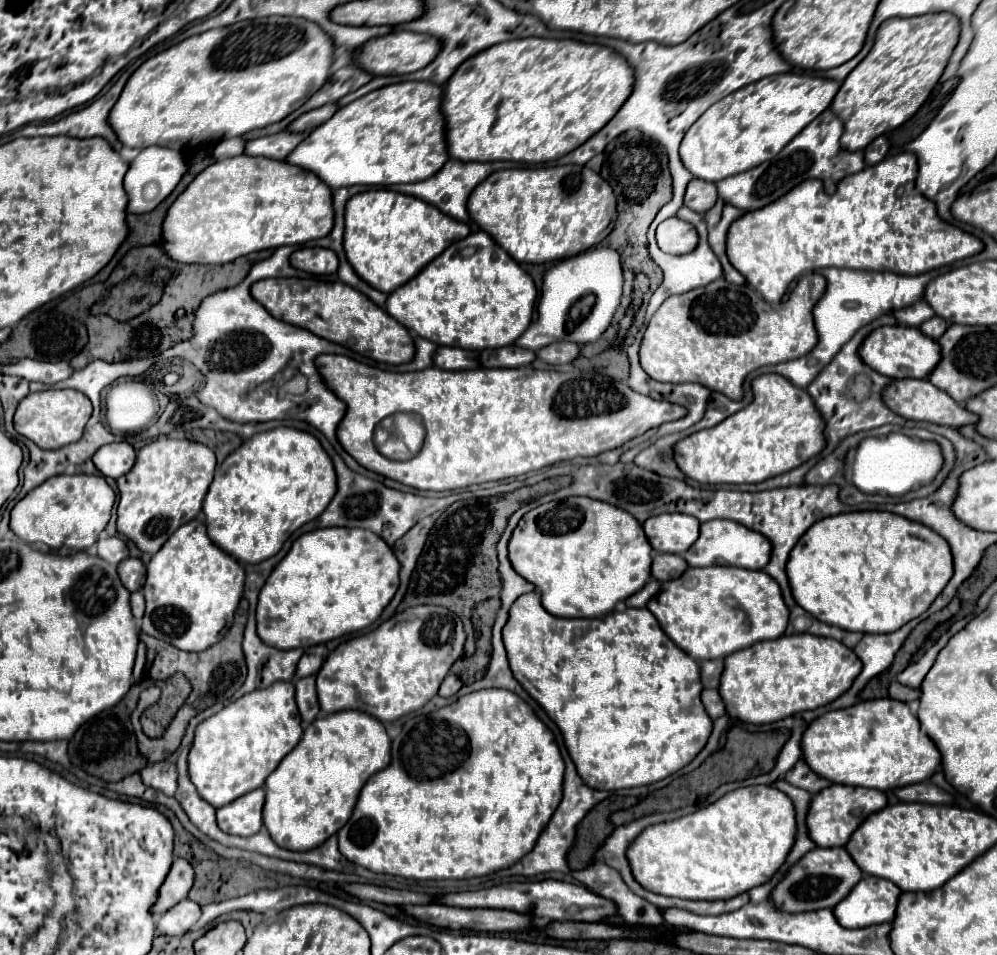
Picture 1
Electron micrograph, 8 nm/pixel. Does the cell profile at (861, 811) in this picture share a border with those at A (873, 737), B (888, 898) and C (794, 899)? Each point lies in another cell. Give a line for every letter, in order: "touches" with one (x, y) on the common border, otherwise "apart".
A: touches (859, 786)
B: apart
C: touches (829, 847)

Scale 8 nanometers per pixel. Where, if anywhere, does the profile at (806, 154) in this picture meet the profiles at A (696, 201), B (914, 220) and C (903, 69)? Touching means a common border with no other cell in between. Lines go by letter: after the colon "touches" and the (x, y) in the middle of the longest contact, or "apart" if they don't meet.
A: touches (717, 190)
B: touches (800, 184)
C: touches (842, 132)

